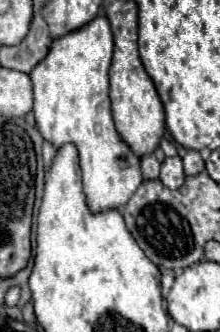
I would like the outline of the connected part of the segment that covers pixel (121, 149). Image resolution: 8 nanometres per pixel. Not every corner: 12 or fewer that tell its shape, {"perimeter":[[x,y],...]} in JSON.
{"perimeter":[[97,16],[31,70],[39,132],[79,150],[91,210],[143,182],[109,104]]}

